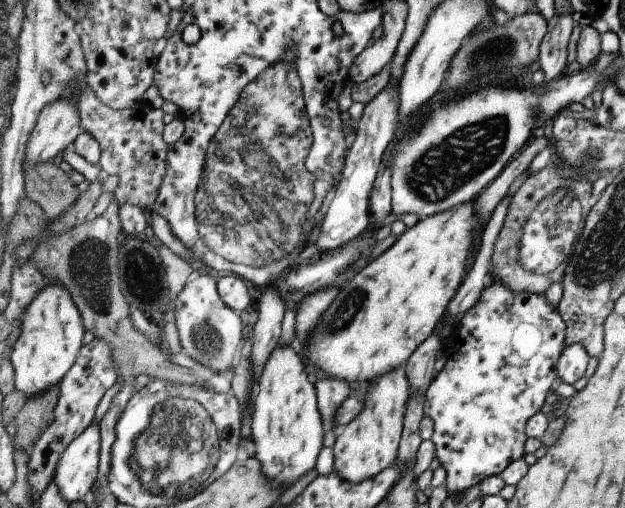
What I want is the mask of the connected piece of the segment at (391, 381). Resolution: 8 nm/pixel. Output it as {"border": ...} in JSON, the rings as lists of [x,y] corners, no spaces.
{"border":[[[401,366],[389,375],[375,379],[375,383],[368,385],[368,389],[363,413],[349,425],[340,428],[333,447],[337,473],[351,483],[373,479],[398,463],[412,386],[405,366]]]}

